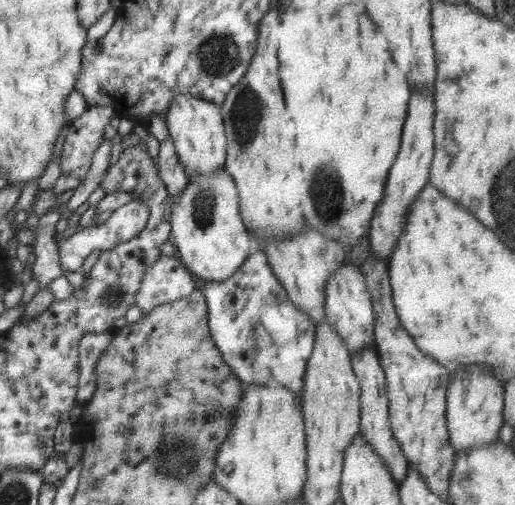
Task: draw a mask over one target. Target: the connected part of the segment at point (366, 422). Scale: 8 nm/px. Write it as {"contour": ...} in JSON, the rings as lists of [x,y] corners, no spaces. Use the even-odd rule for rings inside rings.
{"contour":[[[375,345],[373,347],[365,347],[365,349],[357,351],[356,354],[352,354],[352,369],[355,375],[357,375],[357,380],[360,384],[360,432],[365,437],[365,441],[373,447],[373,451],[383,457],[385,467],[391,471],[393,479],[395,479],[397,486],[399,486],[403,479],[407,477],[408,462],[405,459],[405,455],[401,453],[401,445],[393,437],[391,427],[389,426],[389,399],[386,389],[386,376],[383,372],[383,367],[379,363],[379,358]]]}

